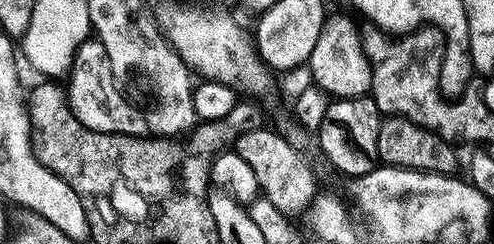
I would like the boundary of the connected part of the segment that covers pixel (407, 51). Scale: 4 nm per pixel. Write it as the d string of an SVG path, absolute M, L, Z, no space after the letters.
M423 26L401 37L397 43L398 56L388 57L386 64L373 65L372 98L383 117L400 116L403 120L410 120L435 133L438 128L438 112L442 112L442 104L438 104L438 98L442 95L438 80L446 49L442 31Z

